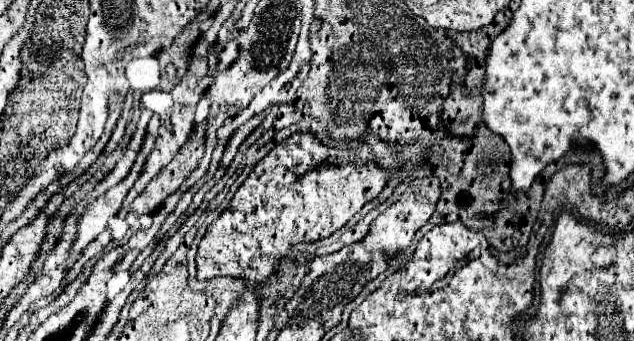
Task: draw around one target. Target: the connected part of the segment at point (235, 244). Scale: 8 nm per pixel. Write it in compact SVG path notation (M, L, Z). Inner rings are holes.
M292 134L276 144L250 172L244 184L234 194L230 206L208 226L206 236L198 244L196 264L198 278L208 280L214 276L238 276L254 282L264 282L276 270L284 250L298 242L316 242L340 230L366 202L378 198L388 182L388 174L372 162L368 150L340 150L322 146L312 134Z

